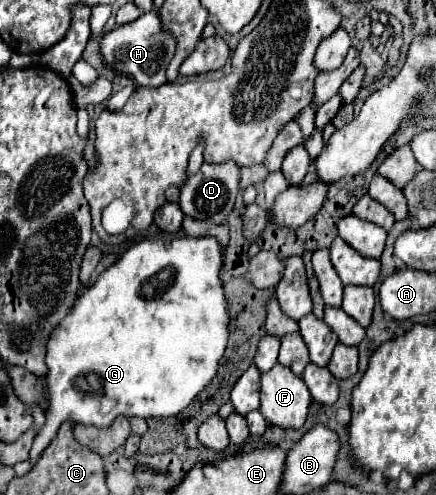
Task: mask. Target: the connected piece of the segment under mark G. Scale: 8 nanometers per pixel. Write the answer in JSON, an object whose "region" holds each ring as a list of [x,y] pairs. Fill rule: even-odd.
{"region":[[[176,235],[172,239],[140,241],[76,299],[72,311],[54,329],[48,341],[48,411],[46,425],[36,435],[30,451],[32,463],[40,459],[58,427],[68,419],[73,423],[108,427],[118,415],[144,419],[170,417],[178,415],[208,387],[228,343],[230,315],[220,279],[222,253],[224,249],[214,237]],[[104,399],[116,399],[116,405],[102,411]]]}

